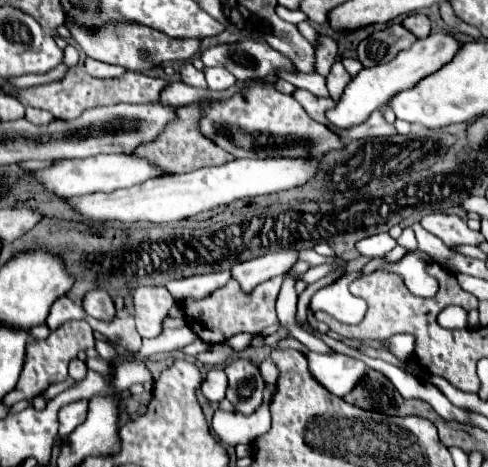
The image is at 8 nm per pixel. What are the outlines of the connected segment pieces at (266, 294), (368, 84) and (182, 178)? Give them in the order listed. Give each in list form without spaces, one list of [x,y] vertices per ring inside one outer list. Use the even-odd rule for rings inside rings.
[[[275,276],[259,286],[255,286],[249,294],[241,290],[239,282],[230,278],[229,282],[215,290],[213,294],[209,294],[203,300],[195,300],[195,298],[187,298],[183,302],[183,314],[187,324],[191,326],[191,318],[193,318],[193,332],[207,344],[219,344],[229,340],[235,334],[261,334],[265,328],[277,324],[277,314],[275,314],[275,300],[281,288],[283,276]]]
[[[437,32],[437,34],[429,34],[425,38],[419,38],[411,48],[399,52],[393,62],[381,64],[381,66],[373,66],[373,68],[363,68],[347,84],[347,88],[345,88],[341,100],[337,102],[337,106],[327,112],[327,118],[335,126],[339,126],[339,128],[355,126],[355,124],[367,120],[371,112],[375,112],[377,108],[383,106],[383,102],[387,102],[387,98],[395,96],[401,90],[409,90],[421,78],[433,74],[435,70],[439,70],[441,66],[445,66],[447,62],[451,62],[451,58],[457,54],[459,48],[461,48],[461,40],[457,40],[453,34]]]
[[[265,158],[265,160],[231,160],[223,166],[199,168],[187,174],[169,174],[163,178],[151,178],[139,186],[119,188],[113,192],[95,192],[83,198],[71,198],[71,206],[89,220],[119,220],[119,222],[173,222],[189,216],[197,216],[205,210],[231,204],[233,200],[273,194],[279,190],[291,190],[315,176],[317,162],[289,160],[289,158]]]

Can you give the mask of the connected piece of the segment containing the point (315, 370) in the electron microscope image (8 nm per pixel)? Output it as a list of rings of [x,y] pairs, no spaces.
[[[307,352],[307,362],[311,376],[339,398],[359,382],[359,374],[363,374],[363,370],[369,370],[361,360],[347,354]]]

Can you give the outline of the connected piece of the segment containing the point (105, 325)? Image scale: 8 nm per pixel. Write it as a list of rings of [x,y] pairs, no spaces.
[[[115,316],[115,318],[109,320],[109,322],[93,320],[91,326],[93,326],[99,334],[103,334],[105,338],[115,340],[115,342],[119,342],[121,346],[125,346],[127,350],[139,352],[139,348],[141,348],[141,336],[139,336],[139,332],[135,330],[135,322],[133,322],[131,316]]]

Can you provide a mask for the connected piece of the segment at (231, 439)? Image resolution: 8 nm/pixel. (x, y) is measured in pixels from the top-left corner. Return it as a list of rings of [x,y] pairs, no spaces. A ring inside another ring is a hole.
[[[261,404],[253,414],[237,414],[237,412],[223,412],[215,410],[211,428],[219,436],[221,442],[229,446],[237,444],[251,444],[257,436],[265,434],[271,428],[269,404]]]

